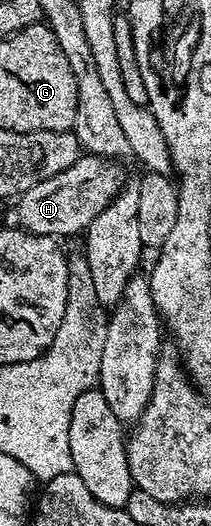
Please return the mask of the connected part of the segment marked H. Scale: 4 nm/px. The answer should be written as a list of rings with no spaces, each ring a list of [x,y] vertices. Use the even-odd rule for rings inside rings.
[[[83,154],[72,166],[64,169],[64,173],[56,173],[56,177],[48,177],[48,181],[40,181],[40,185],[32,185],[32,189],[17,196],[17,226],[34,235],[81,236],[120,191],[117,165],[98,155],[101,154]]]

